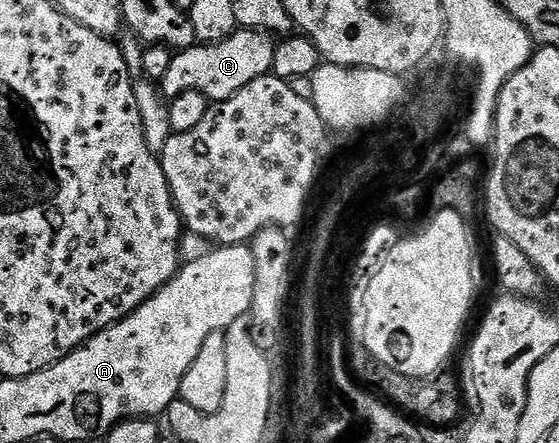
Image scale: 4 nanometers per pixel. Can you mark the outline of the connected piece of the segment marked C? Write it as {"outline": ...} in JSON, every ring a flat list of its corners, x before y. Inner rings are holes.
{"outline":[[236,29,223,42,196,44,188,50,178,51,169,64,169,72,161,80,161,90,168,99,181,96,181,92,201,92,212,103,229,100,245,84,272,73,276,39,261,30]]}

